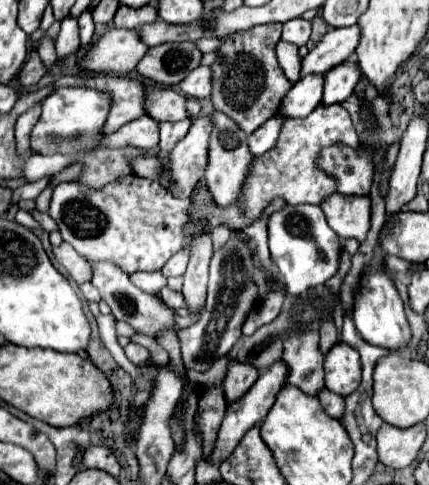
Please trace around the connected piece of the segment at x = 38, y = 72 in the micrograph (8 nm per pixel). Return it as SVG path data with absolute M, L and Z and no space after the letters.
M34 48L34 50L30 52L30 58L28 58L28 62L24 64L22 72L18 74L18 82L20 82L22 88L34 86L34 84L38 84L38 82L46 76L46 72L48 72L48 68L42 64L42 60L40 60L40 56L38 56L38 50Z

